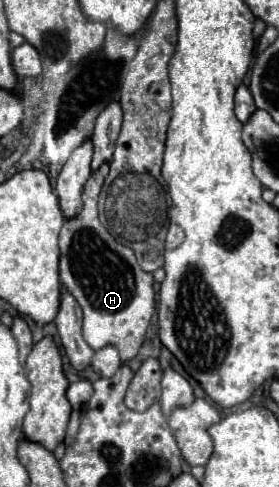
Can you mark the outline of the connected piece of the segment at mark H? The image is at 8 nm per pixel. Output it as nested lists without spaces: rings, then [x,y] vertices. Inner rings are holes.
[[[109,161],[93,171],[85,183],[81,213],[63,223],[59,233],[59,275],[61,283],[83,309],[83,339],[89,347],[97,351],[105,345],[115,345],[121,361],[129,361],[137,355],[141,343],[145,341],[145,331],[155,311],[155,289],[153,275],[143,271],[133,251],[117,243],[99,221],[97,197],[107,175]]]

